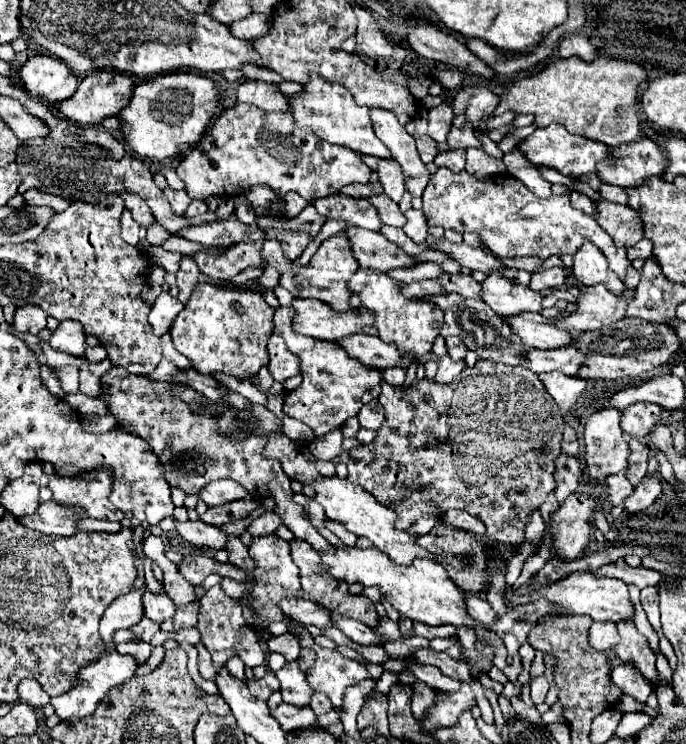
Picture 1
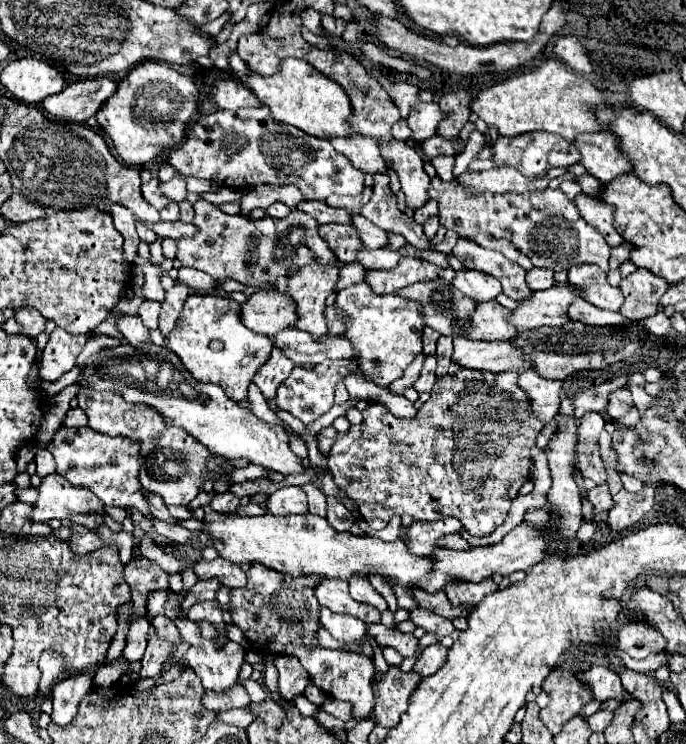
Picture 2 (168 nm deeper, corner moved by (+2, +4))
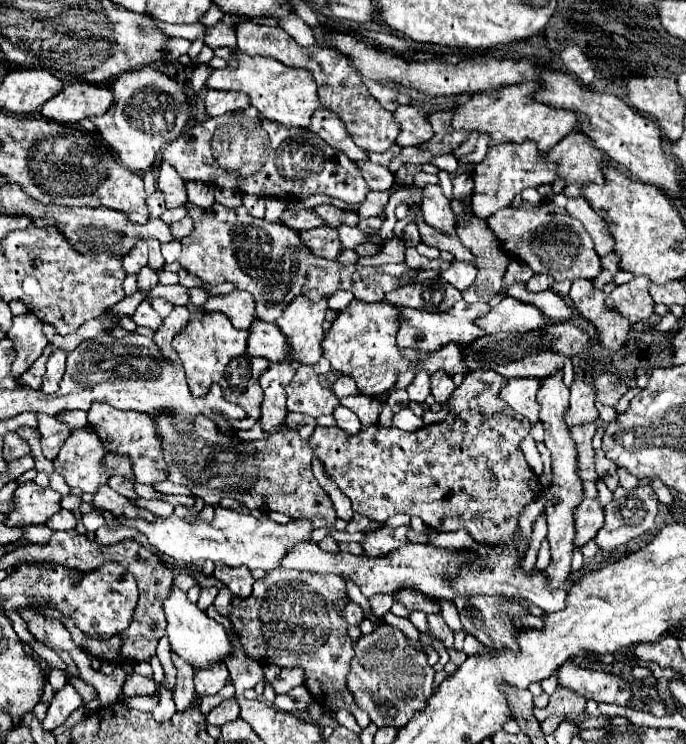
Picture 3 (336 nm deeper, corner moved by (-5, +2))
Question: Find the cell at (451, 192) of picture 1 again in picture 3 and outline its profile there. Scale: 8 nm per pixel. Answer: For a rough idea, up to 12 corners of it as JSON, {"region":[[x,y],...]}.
{"region":[[551,200],[505,206],[487,226],[535,274],[601,274],[583,228]]}

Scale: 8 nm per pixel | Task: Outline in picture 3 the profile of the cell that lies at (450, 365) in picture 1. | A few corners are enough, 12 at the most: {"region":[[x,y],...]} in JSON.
{"region":[[421,370],[407,386],[409,400],[423,402],[431,394],[431,374]]}

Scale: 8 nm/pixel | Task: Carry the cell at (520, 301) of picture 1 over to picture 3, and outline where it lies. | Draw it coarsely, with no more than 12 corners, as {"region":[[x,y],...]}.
{"region":[[467,262],[451,264],[441,278],[461,292],[475,282],[477,268]]}

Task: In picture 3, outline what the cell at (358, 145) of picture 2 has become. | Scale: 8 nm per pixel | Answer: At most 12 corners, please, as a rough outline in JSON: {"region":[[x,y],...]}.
{"region":[[317,110],[311,132],[329,146],[341,150],[353,162],[367,160],[339,116]]}

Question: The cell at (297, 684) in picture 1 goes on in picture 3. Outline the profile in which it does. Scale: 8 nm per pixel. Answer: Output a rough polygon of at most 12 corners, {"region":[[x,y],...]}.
{"region":[[265,666],[265,682],[277,694],[305,684],[301,668]]}

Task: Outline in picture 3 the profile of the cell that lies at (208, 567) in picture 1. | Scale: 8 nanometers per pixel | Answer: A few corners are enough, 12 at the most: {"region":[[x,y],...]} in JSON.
{"region":[[215,566],[213,576],[235,596],[251,594],[253,576],[249,570]]}

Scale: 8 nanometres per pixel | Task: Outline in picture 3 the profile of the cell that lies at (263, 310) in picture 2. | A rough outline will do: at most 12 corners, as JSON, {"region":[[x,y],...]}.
{"region":[[235,290],[213,296],[203,310],[219,310],[235,328],[251,328],[255,300]]}

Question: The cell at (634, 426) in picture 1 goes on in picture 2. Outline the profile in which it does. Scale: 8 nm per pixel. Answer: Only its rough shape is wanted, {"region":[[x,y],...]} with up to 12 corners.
{"region":[[626,388],[608,396],[606,414],[614,420],[632,408]]}

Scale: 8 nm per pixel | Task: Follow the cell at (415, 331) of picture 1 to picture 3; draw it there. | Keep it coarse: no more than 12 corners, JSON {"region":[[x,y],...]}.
{"region":[[355,298],[325,334],[331,370],[361,394],[391,390],[409,368],[389,302]]}

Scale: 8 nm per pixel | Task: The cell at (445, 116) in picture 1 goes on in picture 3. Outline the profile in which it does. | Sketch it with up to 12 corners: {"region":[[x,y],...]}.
{"region":[[399,106],[399,146],[419,146],[435,132],[427,112]]}

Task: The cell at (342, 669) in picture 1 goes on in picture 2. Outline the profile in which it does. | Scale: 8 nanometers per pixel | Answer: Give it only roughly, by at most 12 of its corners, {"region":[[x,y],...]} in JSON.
{"region":[[252,564],[230,616],[254,652],[296,656],[312,684],[374,708],[374,662],[320,646],[306,582]]}

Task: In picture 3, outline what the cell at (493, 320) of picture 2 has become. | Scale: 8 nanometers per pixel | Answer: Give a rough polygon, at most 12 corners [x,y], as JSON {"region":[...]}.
{"region":[[459,300],[443,314],[401,308],[399,348],[471,344],[491,306]]}

